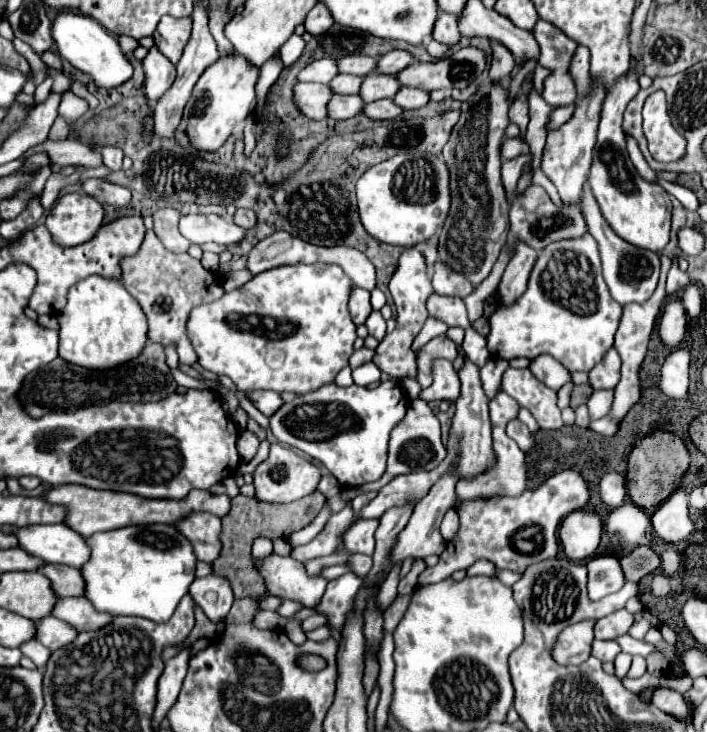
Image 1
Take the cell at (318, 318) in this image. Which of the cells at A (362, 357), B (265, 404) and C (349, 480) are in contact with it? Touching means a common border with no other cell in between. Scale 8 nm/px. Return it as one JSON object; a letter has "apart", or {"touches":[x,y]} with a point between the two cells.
{"A":{"touches":[349,358]},"B":{"touches":[265,390]},"C":{"touches":[316,387]}}

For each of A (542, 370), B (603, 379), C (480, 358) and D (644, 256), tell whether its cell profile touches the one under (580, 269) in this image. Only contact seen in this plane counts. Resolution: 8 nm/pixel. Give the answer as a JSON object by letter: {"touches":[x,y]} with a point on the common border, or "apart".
{"A":{"touches":[554,358]},"B":{"touches":[600,360]},"C":{"touches":[487,347]},"D":{"touches":[609,290]}}

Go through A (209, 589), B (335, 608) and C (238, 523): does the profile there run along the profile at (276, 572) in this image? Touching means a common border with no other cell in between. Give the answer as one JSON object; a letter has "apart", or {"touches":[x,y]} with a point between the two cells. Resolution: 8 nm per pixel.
{"A":"apart","B":{"touches":[323,594]},"C":{"touches":[261,575]}}

